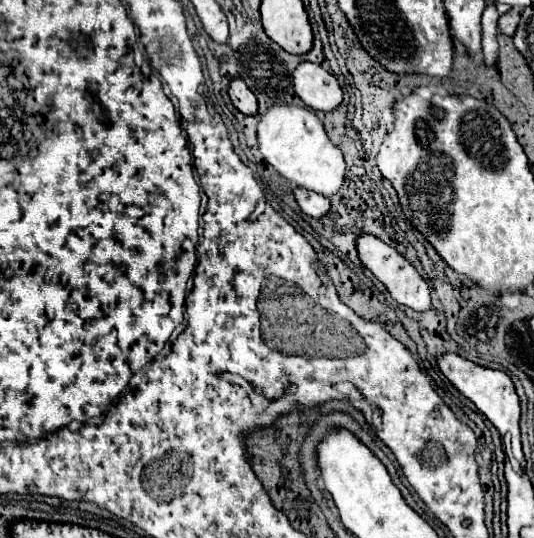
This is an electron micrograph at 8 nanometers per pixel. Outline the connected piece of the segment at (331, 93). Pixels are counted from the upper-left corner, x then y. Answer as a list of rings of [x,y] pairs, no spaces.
[[[310,61],[296,67],[294,91],[312,111],[334,111],[344,99],[336,77]]]

